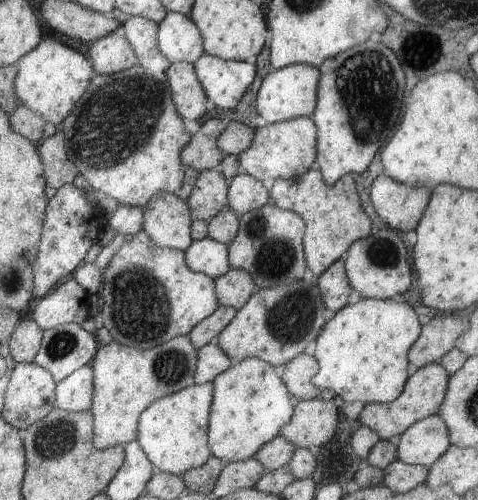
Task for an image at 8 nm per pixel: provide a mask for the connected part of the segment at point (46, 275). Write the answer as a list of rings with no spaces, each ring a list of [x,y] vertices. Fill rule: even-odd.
[[[72,183],[56,189],[53,197],[47,200],[38,250],[32,263],[34,297],[42,298],[48,294],[60,282],[70,278],[75,268],[83,262],[86,251],[97,242],[97,234],[106,224],[106,216],[98,206],[102,200],[103,197],[98,195],[96,201],[88,202]]]

